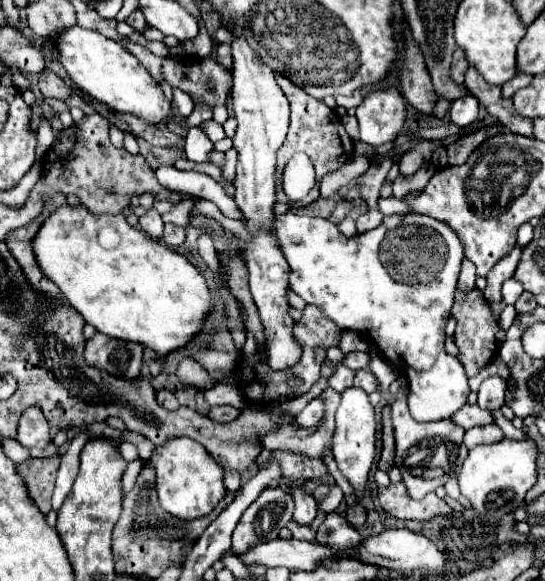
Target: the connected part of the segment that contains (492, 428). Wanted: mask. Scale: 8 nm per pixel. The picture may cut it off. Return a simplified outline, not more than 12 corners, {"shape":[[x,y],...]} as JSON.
{"shape":[[497,424],[475,426],[465,432],[463,444],[475,448],[503,438]]}

